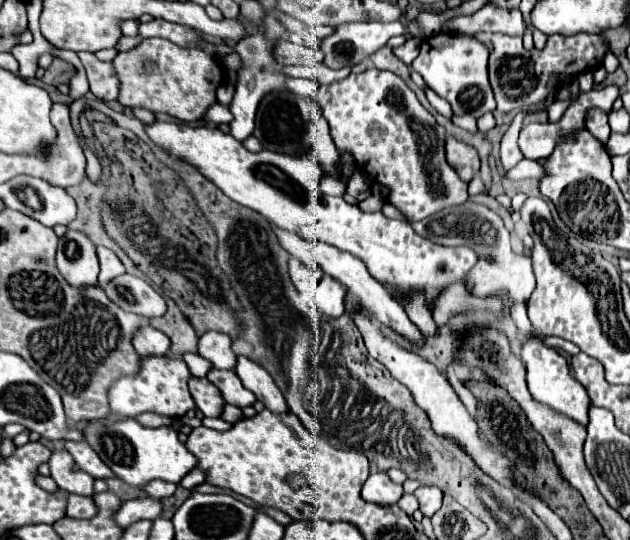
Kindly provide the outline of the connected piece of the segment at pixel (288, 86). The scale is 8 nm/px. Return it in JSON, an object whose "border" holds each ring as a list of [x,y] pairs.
{"border":[[[264,18],[266,20],[266,28],[264,28],[264,34],[256,32],[254,36],[250,38],[244,38],[240,40],[236,46],[234,46],[234,52],[240,54],[242,62],[244,62],[244,70],[238,74],[240,80],[238,80],[238,86],[236,86],[236,92],[234,92],[234,100],[230,104],[230,110],[234,114],[234,120],[230,122],[230,134],[238,140],[238,142],[244,142],[244,138],[252,136],[252,130],[254,130],[254,116],[256,116],[256,108],[262,100],[262,96],[270,94],[272,90],[288,90],[288,92],[294,92],[294,94],[300,94],[300,96],[316,96],[318,92],[318,82],[316,80],[304,80],[304,78],[288,78],[284,74],[278,72],[280,64],[276,62],[274,54],[272,54],[272,48],[282,40],[284,36],[284,28],[280,26],[280,22],[276,18]]]}

